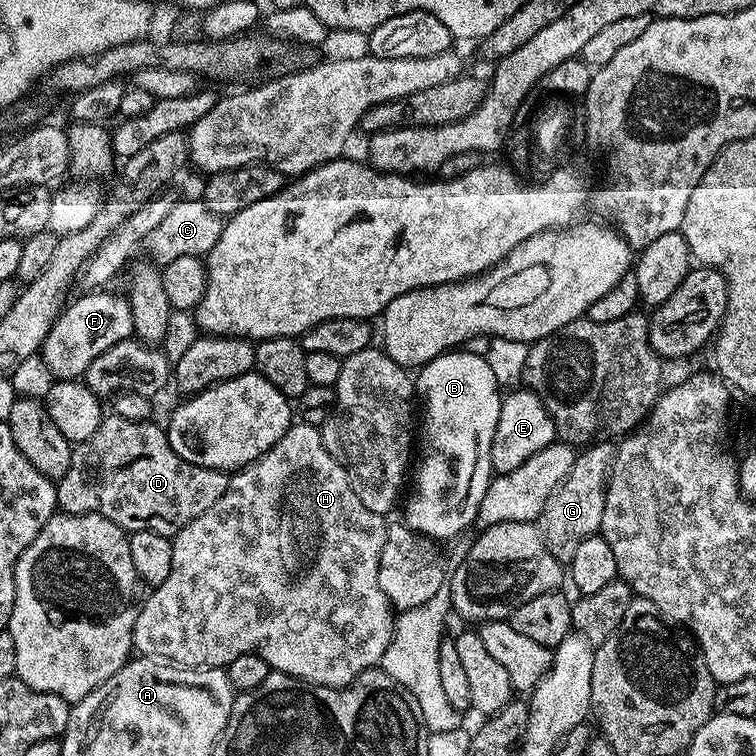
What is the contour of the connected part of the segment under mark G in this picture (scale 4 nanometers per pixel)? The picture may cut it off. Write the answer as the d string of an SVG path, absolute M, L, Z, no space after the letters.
M596 442L585 447L579 453L566 478L550 494L546 506L542 510L538 527L540 537L544 540L546 550L554 554L554 558L561 562L570 562L578 546L586 542L586 538L597 535L600 532L602 522L602 510L604 509L604 489L608 483L610 461L614 452L604 442Z

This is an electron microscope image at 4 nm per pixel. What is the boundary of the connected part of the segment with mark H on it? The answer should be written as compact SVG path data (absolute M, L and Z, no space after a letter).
M294 422L288 427L286 434L282 434L282 438L274 442L270 451L262 454L253 464L239 469L229 479L226 494L222 494L222 498L218 498L218 502L214 502L210 510L198 514L198 518L194 518L182 531L171 537L174 562L170 562L170 574L166 582L155 585L149 591L152 593L146 598L143 597L140 613L134 622L133 649L141 657L155 658L181 668L227 669L228 664L238 658L238 654L256 652L273 672L284 672L287 676L304 680L308 684L346 688L365 670L379 665L392 637L394 609L382 586L378 584L378 566L382 558L382 546L386 542L387 529L388 524L381 513L371 512L366 510L366 506L362 506L358 494L354 494L346 470L334 459L330 450L326 450L319 427Z

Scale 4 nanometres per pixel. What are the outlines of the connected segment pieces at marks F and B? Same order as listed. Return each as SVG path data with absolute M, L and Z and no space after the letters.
M92 290L87 294L89 296L80 296L77 300L75 297L65 307L44 339L42 355L56 380L83 377L90 362L94 362L98 354L133 335L132 311L123 295L111 296L108 290Z
M453 350L444 352L438 358L434 358L430 363L423 365L419 369L418 375L415 377L414 383L418 389L419 399L425 400L424 404L424 448L429 452L429 456L420 464L420 469L416 472L416 489L412 492L412 497L408 500L408 505L404 508L403 523L408 527L421 532L424 536L433 538L441 538L440 536L456 536L459 532L470 529L476 523L476 515L478 514L478 506L482 502L482 494L486 494L488 483L492 481L493 470L490 462L490 442L494 442L494 426L498 426L498 410L500 409L500 401L502 399L502 385L496 380L494 371L490 370L485 357L475 350Z

